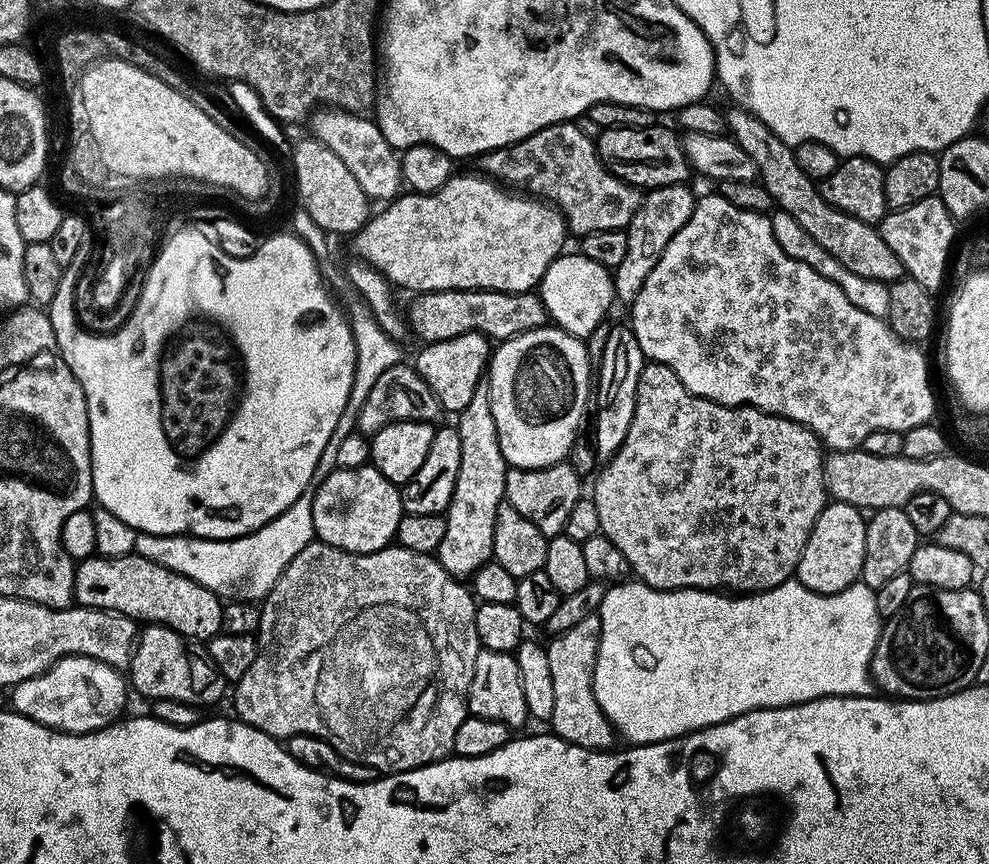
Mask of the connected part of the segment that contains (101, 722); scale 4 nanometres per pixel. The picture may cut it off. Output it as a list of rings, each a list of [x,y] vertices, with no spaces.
[[[67,656],[42,674],[11,689],[11,707],[57,732],[97,732],[125,715],[129,681],[121,669],[89,656]]]

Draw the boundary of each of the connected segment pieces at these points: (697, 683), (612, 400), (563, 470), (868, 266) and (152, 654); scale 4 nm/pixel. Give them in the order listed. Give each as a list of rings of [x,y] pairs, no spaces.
[[[793,578],[782,586],[771,588],[769,592],[753,592],[751,594],[725,594],[720,590],[703,588],[677,588],[675,592],[663,592],[660,588],[652,588],[649,584],[639,582],[616,582],[605,591],[600,617],[600,645],[596,655],[594,668],[594,696],[598,698],[598,706],[606,714],[613,728],[621,737],[624,736],[629,745],[657,744],[663,740],[674,740],[677,736],[686,736],[689,732],[697,732],[700,728],[709,728],[727,720],[733,720],[747,712],[759,708],[788,708],[792,704],[805,704],[808,700],[821,700],[824,696],[871,696],[874,692],[872,679],[872,655],[876,643],[880,640],[882,617],[876,605],[876,594],[863,582],[852,584],[846,590],[836,592],[832,596],[823,596]]]
[[[613,326],[610,336],[602,345],[602,362],[598,365],[598,387],[594,392],[594,412],[596,408],[594,447],[597,457],[601,461],[611,460],[614,453],[622,446],[622,442],[630,430],[638,394],[638,378],[642,374],[645,363],[644,351],[638,346],[638,338],[633,334],[631,327]]]
[[[561,462],[545,468],[509,467],[506,474],[504,499],[522,518],[534,522],[538,530],[546,537],[559,536],[566,526],[566,518],[570,518],[570,510],[574,510],[574,502],[582,498],[580,492],[582,478],[572,468],[571,463]]]
[[[736,106],[733,109],[733,112],[727,113],[726,116],[727,131],[731,139],[735,140],[738,146],[742,146],[746,154],[750,154],[750,158],[756,164],[758,180],[767,199],[771,203],[773,200],[779,211],[790,214],[794,222],[798,222],[798,226],[806,230],[809,238],[827,256],[842,262],[846,270],[862,278],[881,280],[887,285],[905,275],[906,269],[903,262],[894,255],[890,246],[886,246],[886,242],[873,225],[862,222],[842,210],[831,208],[821,198],[819,187],[798,166],[795,151],[786,142],[779,140],[765,124],[761,124],[747,108]]]
[[[150,624],[139,629],[136,649],[132,651],[130,684],[137,692],[154,700],[177,700],[197,706],[216,704],[224,696],[226,681],[207,655],[195,652],[182,634],[161,624]]]

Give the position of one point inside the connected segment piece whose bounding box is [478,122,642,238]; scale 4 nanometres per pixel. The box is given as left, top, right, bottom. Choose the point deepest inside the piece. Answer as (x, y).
(561, 165)

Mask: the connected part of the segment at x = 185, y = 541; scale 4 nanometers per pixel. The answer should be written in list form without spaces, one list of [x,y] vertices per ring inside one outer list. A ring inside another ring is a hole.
[[[305,494],[282,510],[282,514],[247,536],[236,536],[233,540],[208,540],[205,536],[152,536],[142,532],[137,535],[134,552],[206,586],[221,598],[231,597],[231,592],[236,591],[241,592],[239,595],[245,601],[256,602],[268,595],[294,554],[312,543],[315,535],[312,497]]]

